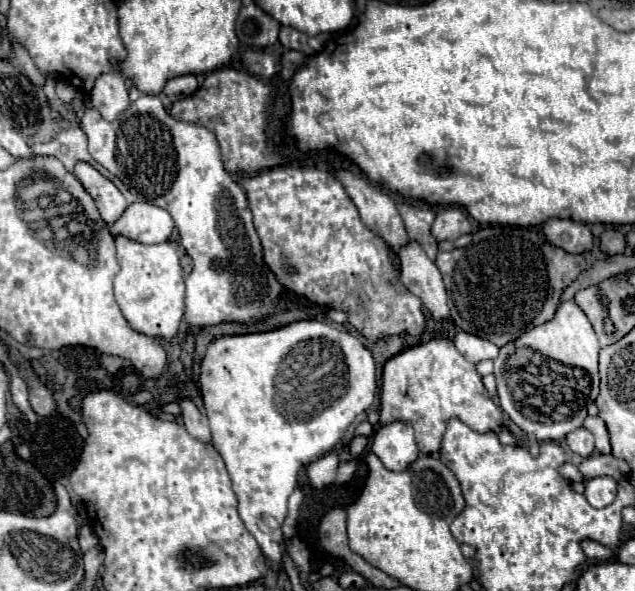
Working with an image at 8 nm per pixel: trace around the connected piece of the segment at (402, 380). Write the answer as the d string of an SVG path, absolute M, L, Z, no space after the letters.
M434 338L426 344L412 346L396 356L392 356L382 371L382 394L380 394L380 424L388 424L392 420L404 420L414 426L416 432L416 444L422 454L436 454L440 450L440 442L444 436L444 430L448 426L448 418L460 418L464 424L472 426L472 430L484 434L484 430L500 430L504 428L504 412L500 406L496 406L490 398L484 396L484 388L480 382L480 374L476 372L476 366L456 350L454 342L450 338Z

